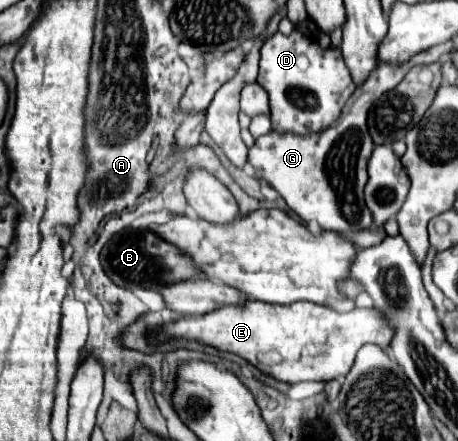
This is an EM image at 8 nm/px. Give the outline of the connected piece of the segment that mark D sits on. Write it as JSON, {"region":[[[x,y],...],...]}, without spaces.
{"region":[[[297,29],[291,35],[277,31],[265,41],[261,47],[257,83],[269,95],[271,121],[275,125],[275,131],[293,131],[297,135],[317,133],[329,127],[341,113],[345,101],[355,91],[355,83],[343,61],[341,49],[323,49],[317,43],[311,43]]]}

